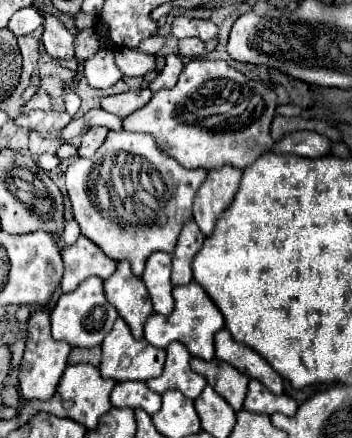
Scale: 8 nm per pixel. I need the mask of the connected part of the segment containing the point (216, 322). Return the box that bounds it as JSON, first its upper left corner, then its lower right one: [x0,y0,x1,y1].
[145,281,225,361]

